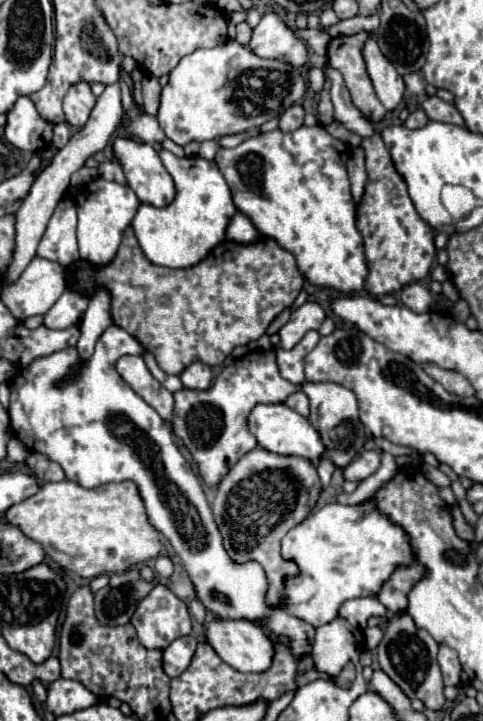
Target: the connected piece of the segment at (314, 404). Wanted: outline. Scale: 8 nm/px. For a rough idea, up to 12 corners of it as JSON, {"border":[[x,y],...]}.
{"border":[[303,383],[327,457],[345,467],[367,441],[357,397]]}

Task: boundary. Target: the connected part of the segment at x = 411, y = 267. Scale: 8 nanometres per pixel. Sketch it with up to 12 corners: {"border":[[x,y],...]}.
{"border":[[365,137],[357,211],[381,297],[425,279],[437,249],[383,139]]}

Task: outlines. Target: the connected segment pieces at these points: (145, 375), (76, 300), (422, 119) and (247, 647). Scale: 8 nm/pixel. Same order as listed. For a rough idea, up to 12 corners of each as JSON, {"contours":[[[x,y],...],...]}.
{"contours":[[[121,357],[117,373],[171,425],[173,393],[143,357]],[[67,289],[45,313],[45,327],[67,329],[87,309],[87,297]],[[419,107],[409,113],[407,129],[419,129],[429,123],[425,111]],[[251,621],[205,623],[207,643],[241,673],[267,671],[273,643]]]}

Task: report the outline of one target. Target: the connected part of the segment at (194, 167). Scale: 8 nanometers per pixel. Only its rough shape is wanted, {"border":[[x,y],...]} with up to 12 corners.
{"border":[[159,157],[165,209],[131,225],[143,255],[193,267],[225,239],[237,207],[215,161]]}

